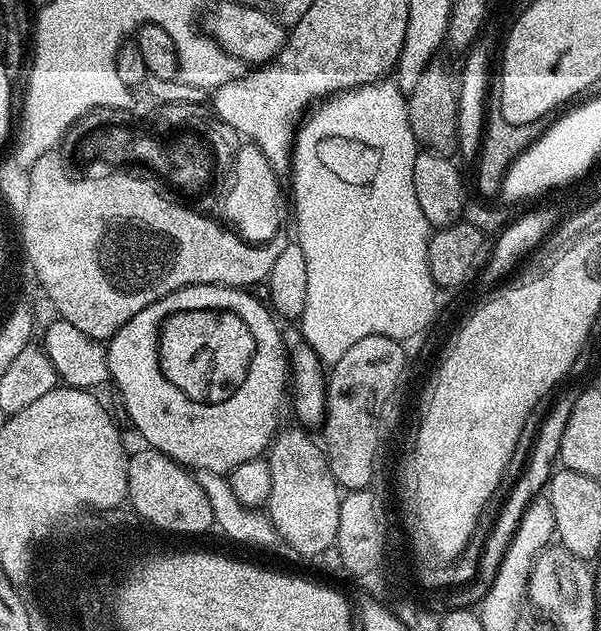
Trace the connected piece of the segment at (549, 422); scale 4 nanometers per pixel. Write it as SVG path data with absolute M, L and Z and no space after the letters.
M574 388L561 394L544 419L526 467L523 467L520 477L509 489L497 513L495 522L491 526L491 530L487 532L487 538L479 556L474 579L466 584L450 586L449 588L443 587L436 590L439 592L436 593L435 599L443 606L443 609L470 608L480 604L486 593L490 591L490 587L498 575L498 569L504 561L504 555L508 551L508 547L518 529L518 525L520 525L528 504L546 488L551 480L551 476L554 474L555 464L559 458L562 434L565 433L566 422L569 421L569 416L572 413L573 405L576 404L579 392L578 388Z

